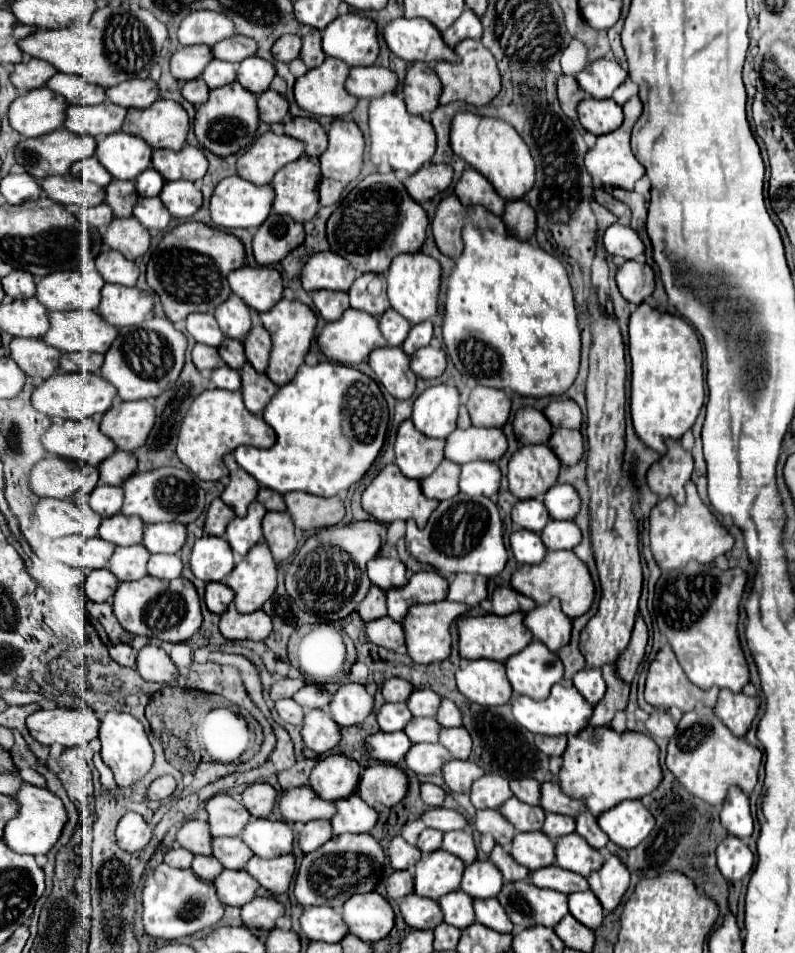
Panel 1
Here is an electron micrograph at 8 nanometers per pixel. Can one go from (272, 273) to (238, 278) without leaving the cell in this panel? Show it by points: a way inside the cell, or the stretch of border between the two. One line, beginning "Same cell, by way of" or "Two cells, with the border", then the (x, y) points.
Same cell, by way of (257, 285)

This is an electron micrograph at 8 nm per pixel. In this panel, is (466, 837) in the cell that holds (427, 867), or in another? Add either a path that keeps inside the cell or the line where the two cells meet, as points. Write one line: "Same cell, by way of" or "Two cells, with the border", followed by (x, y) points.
Two cells, with the border (441, 849), (454, 854), (454, 856), (458, 856), (465, 865)

